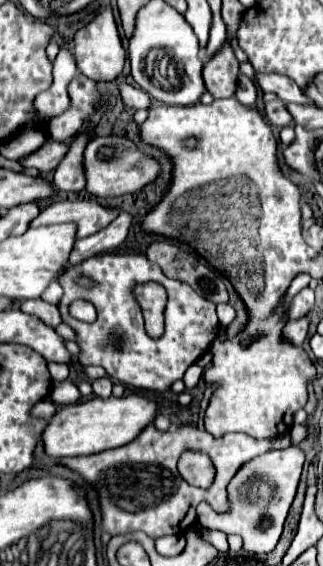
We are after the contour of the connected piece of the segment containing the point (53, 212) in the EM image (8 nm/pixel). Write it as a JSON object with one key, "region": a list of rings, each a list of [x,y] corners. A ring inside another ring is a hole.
{"region":[[[61,200],[45,210],[39,212],[39,216],[29,224],[29,226],[41,226],[41,224],[75,224],[77,238],[87,238],[95,232],[99,232],[103,226],[115,218],[119,210],[107,210],[99,206],[97,202],[87,202],[87,200]]]}

